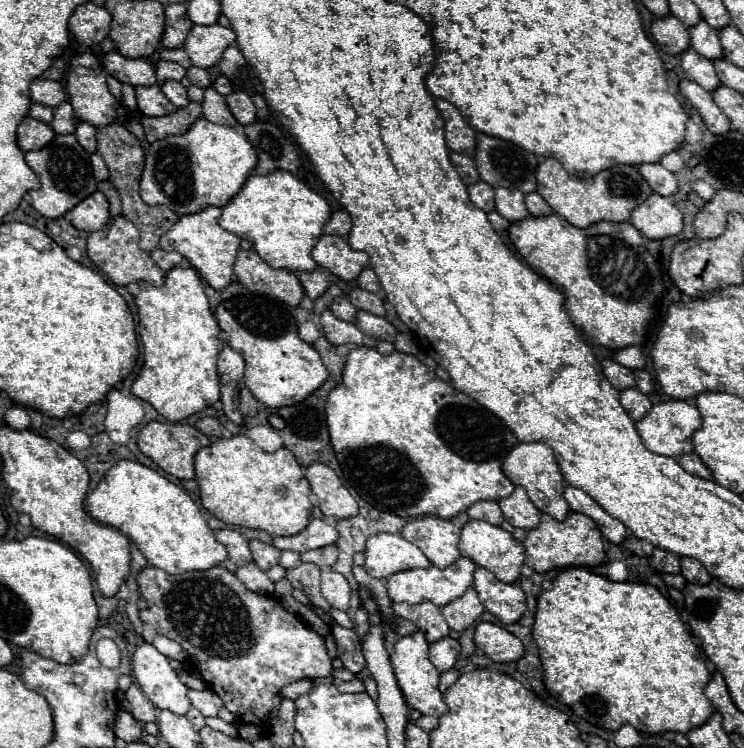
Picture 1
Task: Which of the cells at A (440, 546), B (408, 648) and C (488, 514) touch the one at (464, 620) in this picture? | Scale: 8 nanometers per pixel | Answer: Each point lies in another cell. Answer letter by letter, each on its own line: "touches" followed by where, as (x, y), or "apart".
A: apart
B: apart
C: apart

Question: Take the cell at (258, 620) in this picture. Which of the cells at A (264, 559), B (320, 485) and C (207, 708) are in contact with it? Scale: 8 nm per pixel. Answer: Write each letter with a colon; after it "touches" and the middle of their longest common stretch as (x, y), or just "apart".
A: apart
B: apart
C: touches (217, 696)

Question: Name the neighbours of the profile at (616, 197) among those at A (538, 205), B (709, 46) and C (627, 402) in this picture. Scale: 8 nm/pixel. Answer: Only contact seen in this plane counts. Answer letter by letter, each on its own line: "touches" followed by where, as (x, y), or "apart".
A: touches (544, 199)
B: apart
C: apart

